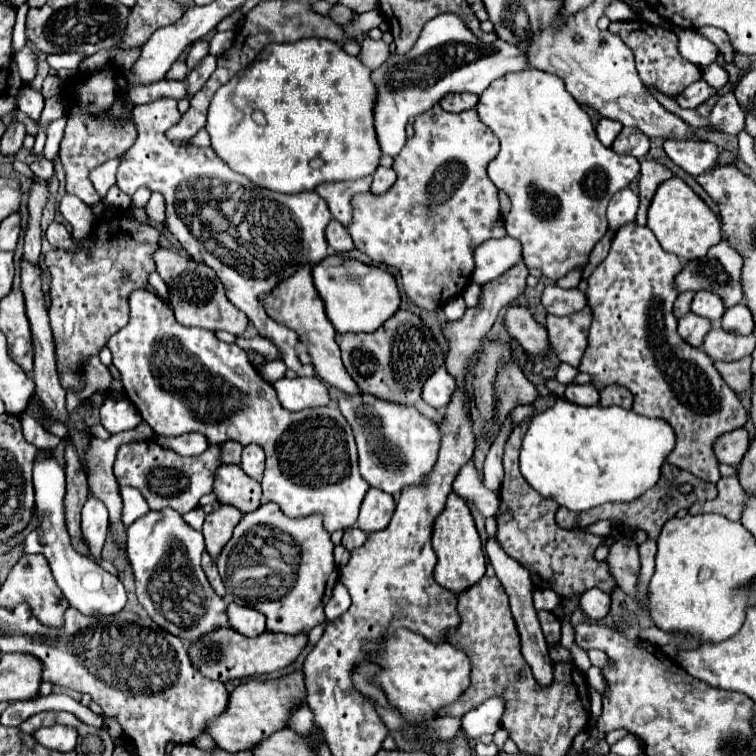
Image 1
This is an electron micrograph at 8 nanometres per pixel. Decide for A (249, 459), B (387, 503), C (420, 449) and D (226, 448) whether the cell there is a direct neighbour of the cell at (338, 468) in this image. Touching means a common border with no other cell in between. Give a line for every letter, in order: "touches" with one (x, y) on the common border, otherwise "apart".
A: touches (264, 455)
B: touches (360, 506)
C: touches (355, 442)
D: touches (232, 440)

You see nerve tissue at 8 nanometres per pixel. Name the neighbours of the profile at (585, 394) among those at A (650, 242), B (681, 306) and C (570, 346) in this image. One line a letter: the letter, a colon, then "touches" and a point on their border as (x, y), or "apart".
A: touches (594, 387)
B: apart
C: apart

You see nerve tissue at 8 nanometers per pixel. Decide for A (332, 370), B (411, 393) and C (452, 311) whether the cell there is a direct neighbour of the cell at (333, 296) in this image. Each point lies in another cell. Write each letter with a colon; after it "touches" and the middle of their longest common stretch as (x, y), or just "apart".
A: touches (322, 301)
B: touches (369, 331)
C: apart

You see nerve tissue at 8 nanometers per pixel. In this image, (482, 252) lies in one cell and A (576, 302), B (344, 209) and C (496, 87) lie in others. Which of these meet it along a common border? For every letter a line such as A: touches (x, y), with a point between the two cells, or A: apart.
A: apart
B: apart
C: touches (519, 244)

